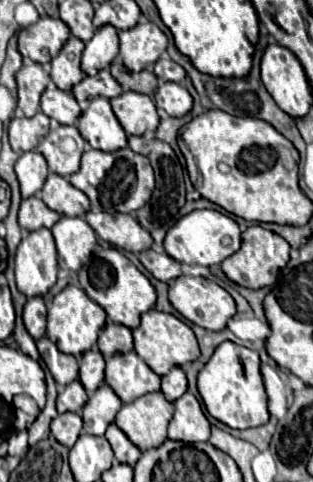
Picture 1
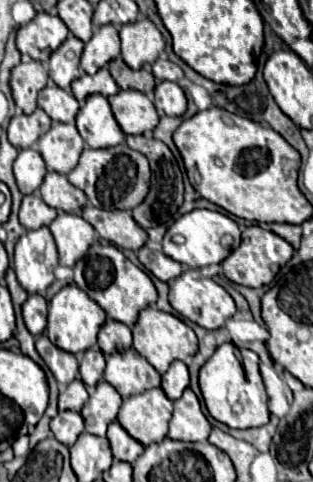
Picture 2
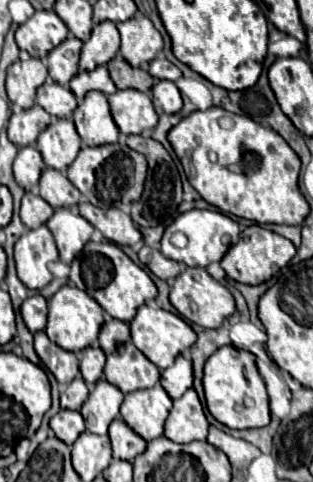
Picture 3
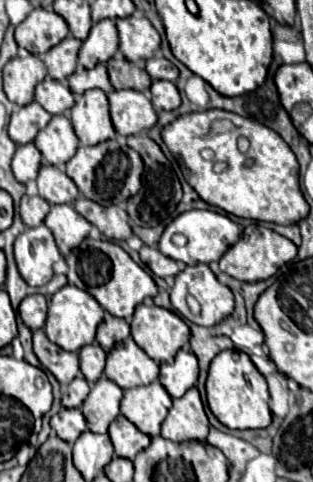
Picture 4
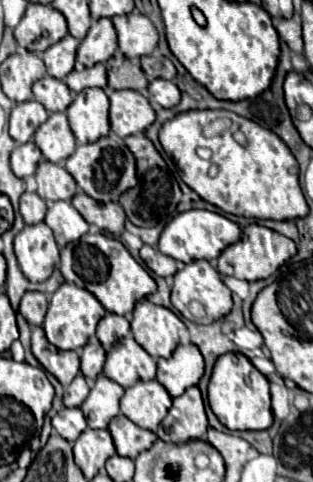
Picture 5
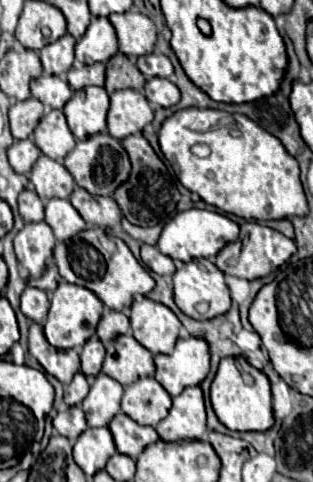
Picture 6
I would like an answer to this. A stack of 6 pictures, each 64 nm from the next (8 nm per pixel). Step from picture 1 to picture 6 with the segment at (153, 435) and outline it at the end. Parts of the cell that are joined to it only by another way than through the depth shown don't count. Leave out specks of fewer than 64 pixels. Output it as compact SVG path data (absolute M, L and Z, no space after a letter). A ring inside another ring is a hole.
M144 376L124 388L122 410L138 424L156 426L170 410L170 394L152 378Z

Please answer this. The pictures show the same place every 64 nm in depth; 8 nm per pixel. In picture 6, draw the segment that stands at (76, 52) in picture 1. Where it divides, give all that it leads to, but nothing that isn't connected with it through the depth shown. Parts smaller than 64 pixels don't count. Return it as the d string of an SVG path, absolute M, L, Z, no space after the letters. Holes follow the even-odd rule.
M64 34L56 42L46 44L38 52L38 56L42 60L42 66L44 66L44 72L54 74L54 76L66 74L68 68L74 62L74 44L76 44L76 40L70 34Z

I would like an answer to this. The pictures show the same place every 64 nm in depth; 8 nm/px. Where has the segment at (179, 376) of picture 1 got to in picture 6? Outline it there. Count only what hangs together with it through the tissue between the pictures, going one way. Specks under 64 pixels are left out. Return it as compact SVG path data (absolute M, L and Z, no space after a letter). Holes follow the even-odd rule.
M180 338L172 354L154 356L154 378L168 388L170 396L178 396L188 386L198 386L210 372L210 346L204 338Z

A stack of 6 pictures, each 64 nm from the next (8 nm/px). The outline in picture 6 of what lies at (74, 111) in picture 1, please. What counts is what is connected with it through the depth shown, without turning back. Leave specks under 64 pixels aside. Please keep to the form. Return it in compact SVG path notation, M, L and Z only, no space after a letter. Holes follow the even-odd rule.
M42 74L40 78L32 80L30 90L36 100L40 100L42 104L46 104L50 108L58 108L58 110L64 108L64 104L72 96L72 88L68 86L68 82L64 78L48 76L48 74Z

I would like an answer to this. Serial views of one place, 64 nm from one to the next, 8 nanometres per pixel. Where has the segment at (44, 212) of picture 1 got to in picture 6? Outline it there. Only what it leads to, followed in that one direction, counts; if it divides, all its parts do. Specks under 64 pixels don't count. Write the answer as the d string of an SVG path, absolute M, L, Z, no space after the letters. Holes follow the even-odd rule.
M22 190L18 196L18 208L24 222L40 222L44 220L44 204L34 190Z

